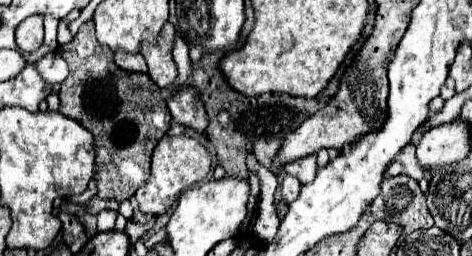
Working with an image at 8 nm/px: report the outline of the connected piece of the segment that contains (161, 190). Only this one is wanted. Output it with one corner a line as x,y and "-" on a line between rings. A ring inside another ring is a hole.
162,136
152,152
152,174
144,186
136,190
138,208
142,214
162,216
190,186
202,182
212,166
212,156
204,144
190,136

